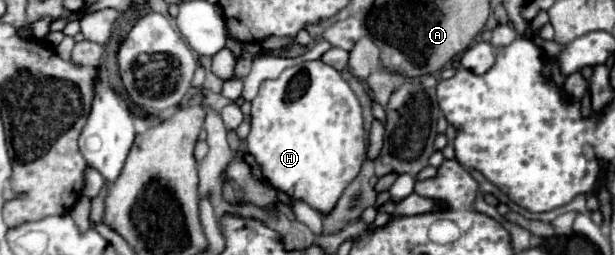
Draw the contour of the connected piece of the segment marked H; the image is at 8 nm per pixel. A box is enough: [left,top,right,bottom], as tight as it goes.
[246,61,366,215]

